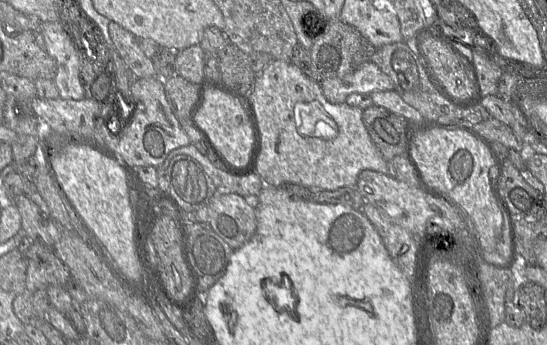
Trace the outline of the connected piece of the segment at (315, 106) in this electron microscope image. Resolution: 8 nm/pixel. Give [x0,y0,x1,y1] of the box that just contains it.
[248,60,390,191]

